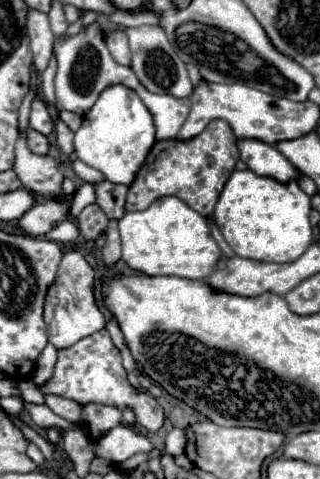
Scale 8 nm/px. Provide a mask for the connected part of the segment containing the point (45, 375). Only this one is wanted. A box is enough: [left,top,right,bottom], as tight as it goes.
[32,343,56,383]

